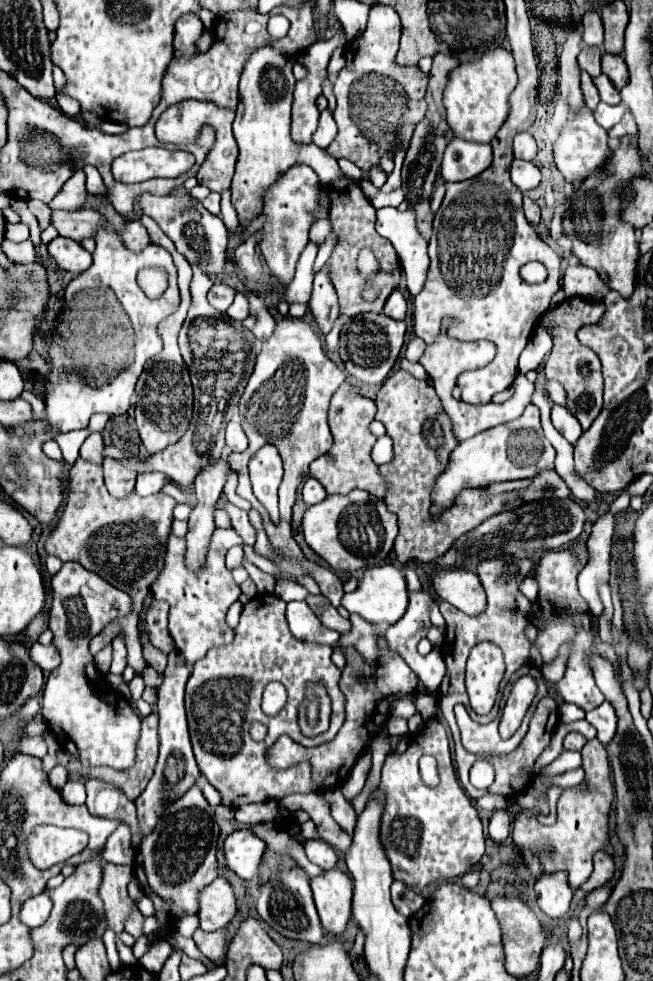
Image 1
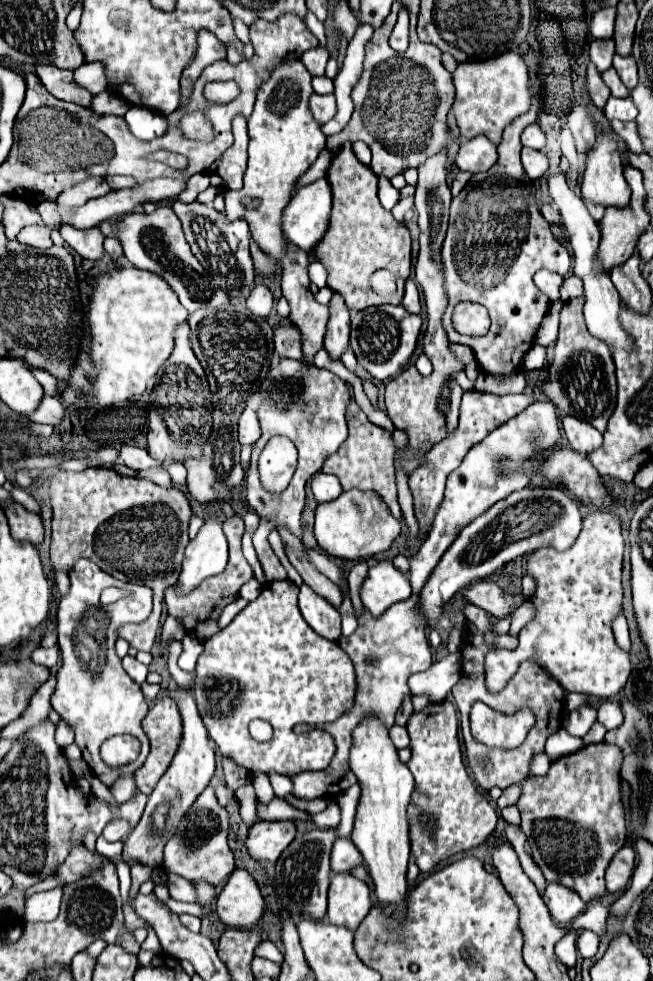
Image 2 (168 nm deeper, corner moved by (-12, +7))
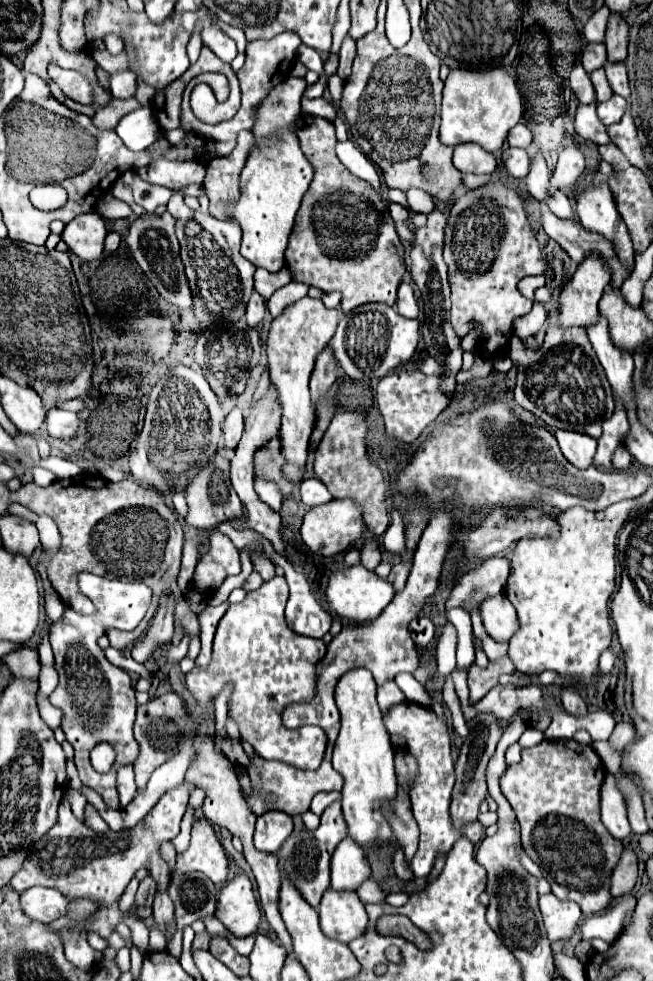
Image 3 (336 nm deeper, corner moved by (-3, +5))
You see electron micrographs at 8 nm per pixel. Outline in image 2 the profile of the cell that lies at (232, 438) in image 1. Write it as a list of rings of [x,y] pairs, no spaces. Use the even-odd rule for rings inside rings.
[[[246,408],[240,416],[240,422],[238,422],[238,440],[242,446],[246,444],[254,444],[258,438],[260,438],[260,424],[258,424],[258,418],[256,418],[256,412]]]

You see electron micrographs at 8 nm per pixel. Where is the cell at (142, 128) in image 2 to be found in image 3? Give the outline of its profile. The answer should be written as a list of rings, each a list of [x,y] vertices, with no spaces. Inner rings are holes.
[[[143,106],[143,108],[123,116],[121,122],[117,124],[115,132],[123,140],[123,144],[133,152],[145,150],[161,136],[161,130],[159,130],[149,106]]]

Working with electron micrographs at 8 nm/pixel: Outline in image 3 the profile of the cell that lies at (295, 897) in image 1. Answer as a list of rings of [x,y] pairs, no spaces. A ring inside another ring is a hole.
[[[333,802],[329,808],[325,808],[325,812],[321,814],[321,824],[317,830],[309,832],[301,832],[295,834],[291,838],[287,838],[281,846],[281,866],[287,872],[287,878],[299,888],[299,892],[303,894],[303,898],[317,908],[321,902],[321,896],[325,894],[325,890],[329,888],[329,860],[333,850],[337,848],[337,844],[347,838],[347,822],[343,820],[343,812],[341,812],[341,802]]]

